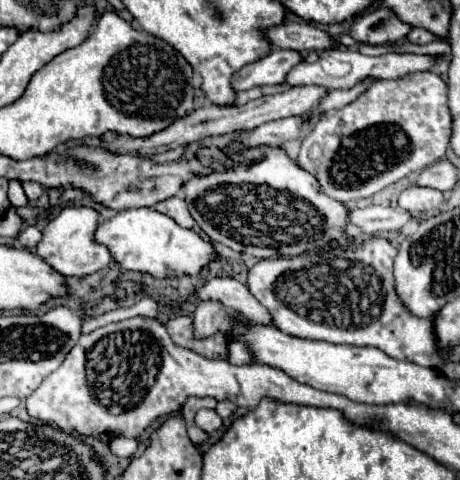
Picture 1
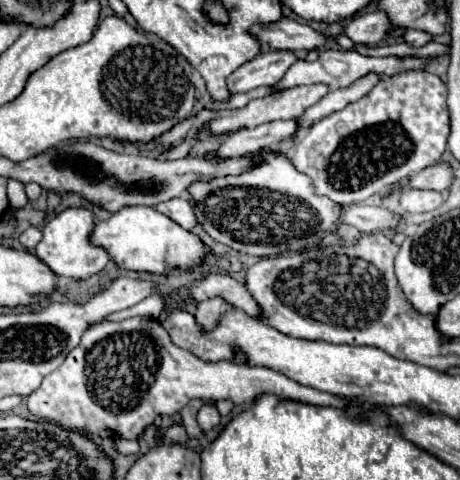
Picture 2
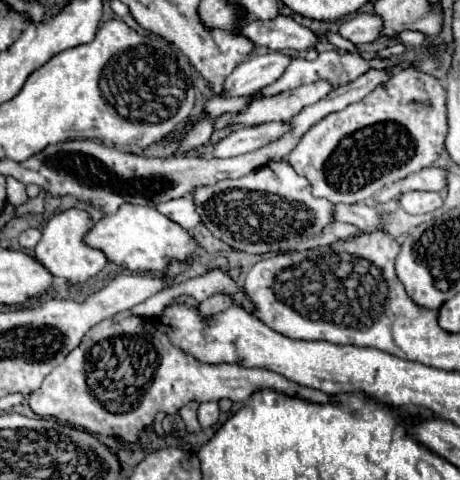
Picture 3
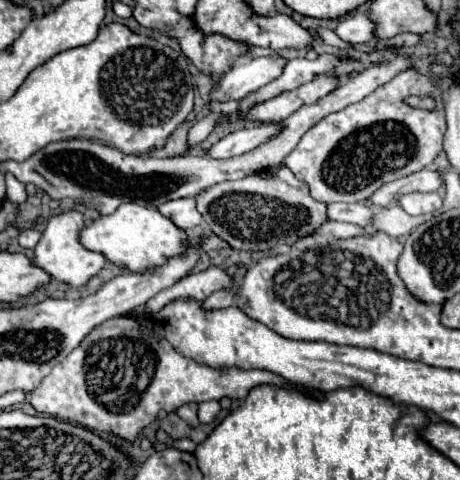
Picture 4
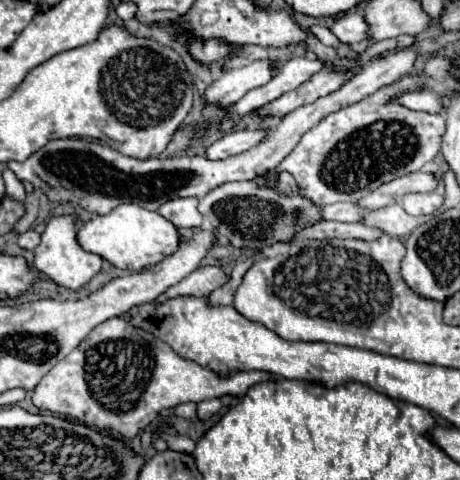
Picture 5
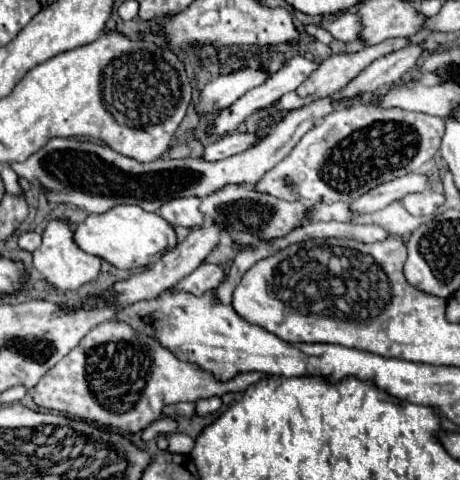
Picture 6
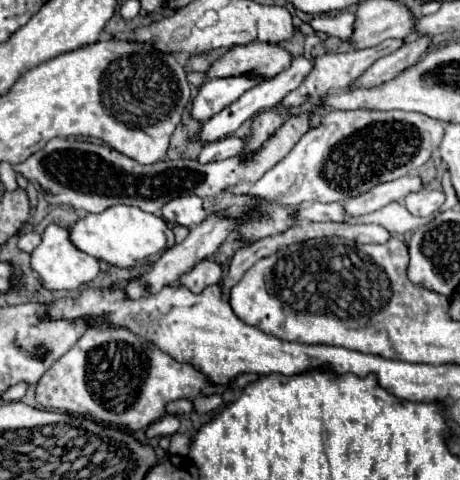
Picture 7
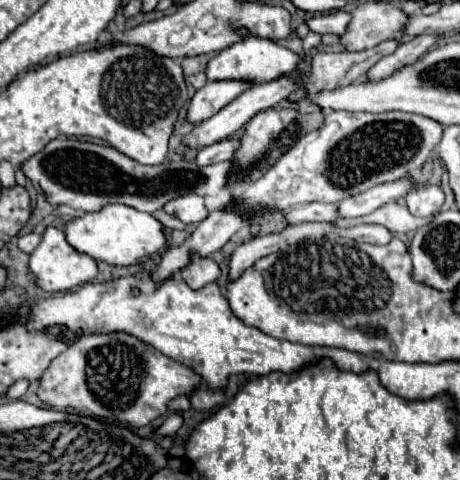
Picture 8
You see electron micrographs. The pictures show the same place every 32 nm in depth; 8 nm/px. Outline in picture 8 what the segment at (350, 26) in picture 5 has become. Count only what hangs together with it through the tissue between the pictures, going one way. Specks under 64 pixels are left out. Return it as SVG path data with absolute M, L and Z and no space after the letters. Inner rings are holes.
M338 10L338 12L326 14L326 16L314 16L314 18L306 20L306 26L308 26L312 32L318 32L318 34L330 32L330 34L342 36L342 34L346 32L348 22L350 22L350 14L344 12L344 10Z

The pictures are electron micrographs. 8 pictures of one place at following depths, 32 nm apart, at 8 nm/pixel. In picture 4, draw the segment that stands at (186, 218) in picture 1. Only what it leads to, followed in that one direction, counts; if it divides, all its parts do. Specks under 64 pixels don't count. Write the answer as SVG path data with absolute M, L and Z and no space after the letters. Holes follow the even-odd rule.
M178 198L178 200L168 200L164 202L158 212L166 218L170 218L178 228L188 230L194 226L202 224L202 216L196 210L196 200L194 198Z

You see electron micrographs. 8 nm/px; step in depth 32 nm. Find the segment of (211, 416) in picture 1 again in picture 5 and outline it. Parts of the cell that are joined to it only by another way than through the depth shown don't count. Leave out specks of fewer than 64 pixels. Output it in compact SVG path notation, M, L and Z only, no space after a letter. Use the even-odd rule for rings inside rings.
M212 398L212 400L204 400L204 402L198 402L198 418L200 420L206 420L210 418L212 414L216 414L220 410L220 400L218 398Z

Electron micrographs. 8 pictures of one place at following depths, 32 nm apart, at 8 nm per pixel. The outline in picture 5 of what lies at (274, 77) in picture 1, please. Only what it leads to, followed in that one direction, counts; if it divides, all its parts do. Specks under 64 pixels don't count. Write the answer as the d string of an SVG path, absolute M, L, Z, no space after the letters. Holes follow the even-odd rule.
M256 60L256 62L244 64L240 68L224 70L206 88L204 102L210 106L226 108L226 106L238 102L248 90L264 86L276 72L278 72L278 66L270 60Z

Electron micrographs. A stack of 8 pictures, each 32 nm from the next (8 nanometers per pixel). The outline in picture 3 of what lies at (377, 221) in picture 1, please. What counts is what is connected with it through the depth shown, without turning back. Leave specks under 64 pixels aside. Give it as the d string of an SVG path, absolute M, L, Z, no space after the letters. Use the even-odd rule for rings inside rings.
M336 204L332 206L332 216L340 222L358 226L362 232L374 232L382 222L382 212L366 204Z

